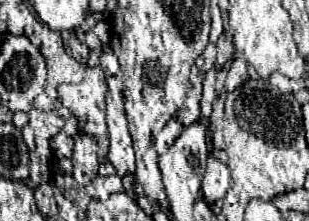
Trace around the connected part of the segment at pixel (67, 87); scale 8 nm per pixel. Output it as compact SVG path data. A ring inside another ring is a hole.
M86 66L86 76L80 84L62 84L58 100L78 120L80 132L98 140L98 158L106 162L109 138L106 130L106 78L100 66Z

